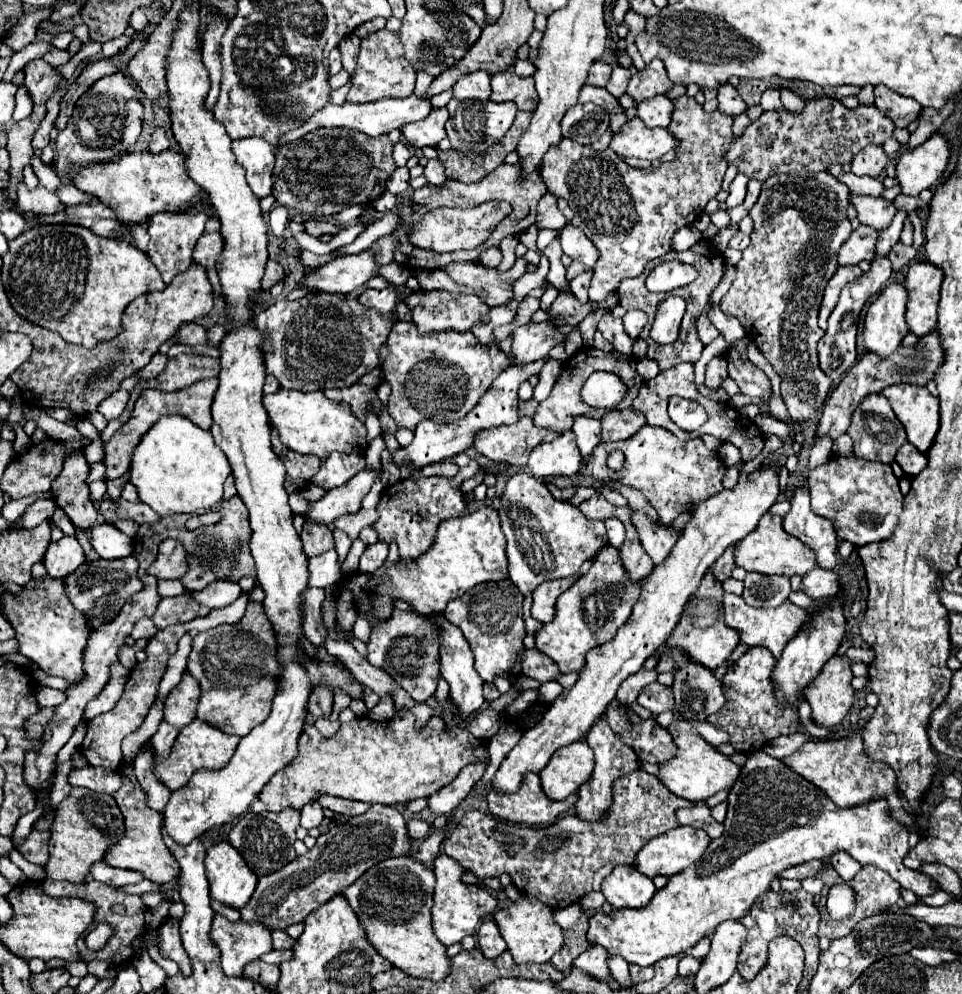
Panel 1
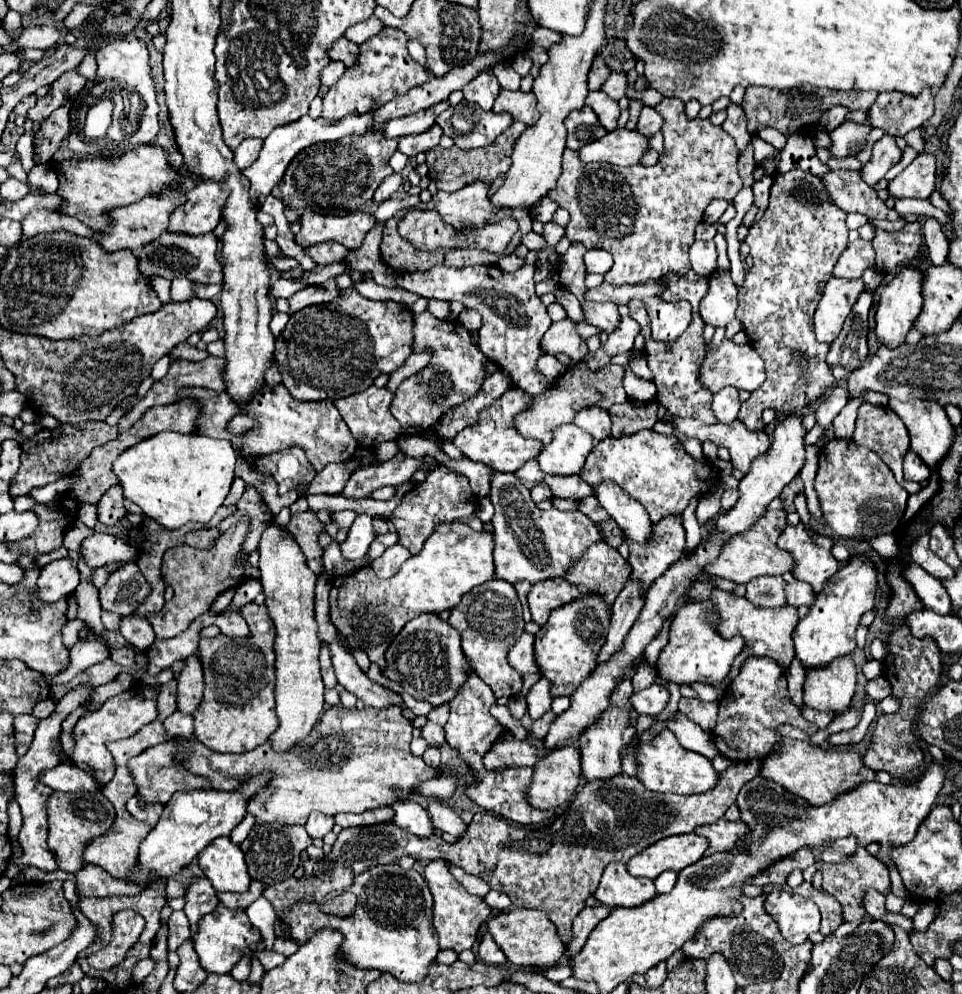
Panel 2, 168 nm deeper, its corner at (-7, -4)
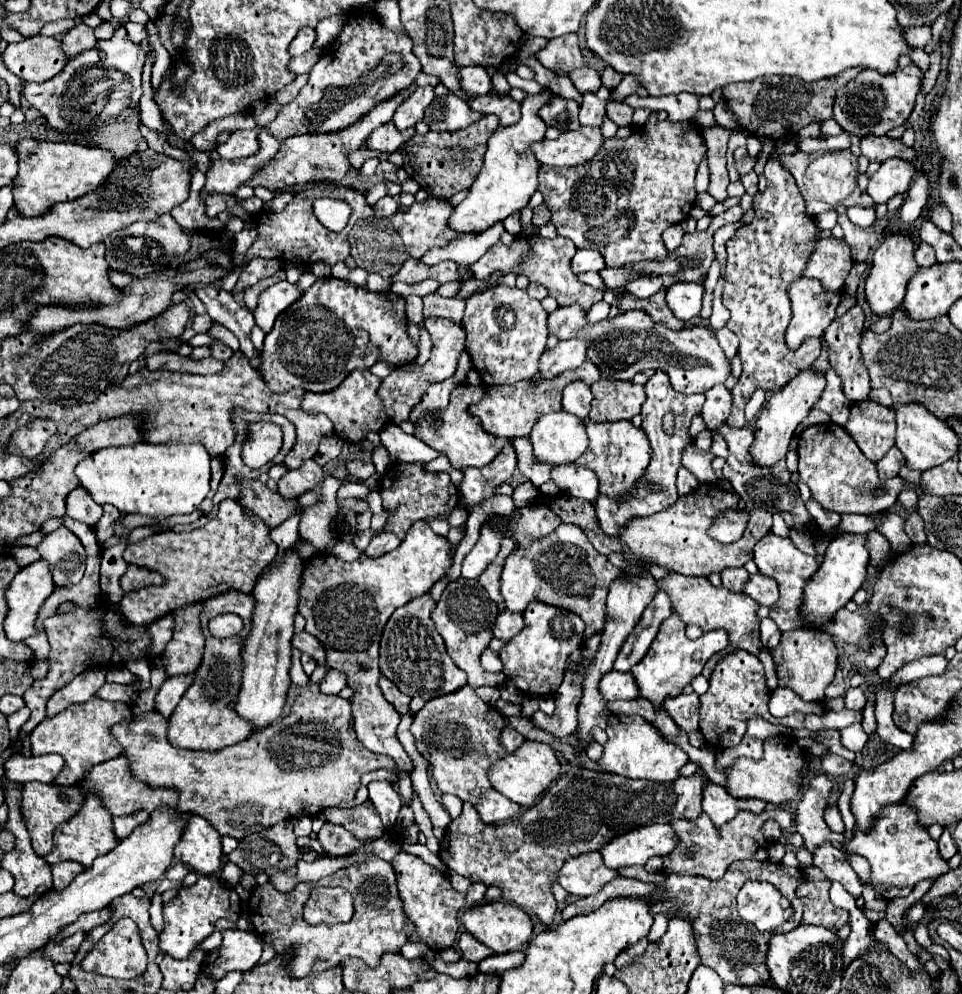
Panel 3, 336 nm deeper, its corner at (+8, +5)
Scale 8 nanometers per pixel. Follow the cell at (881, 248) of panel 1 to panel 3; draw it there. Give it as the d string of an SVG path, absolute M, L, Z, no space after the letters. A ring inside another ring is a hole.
M888 159L880 165L880 169L870 177L868 195L874 203L886 203L896 193L906 193L914 179L914 163L906 159Z

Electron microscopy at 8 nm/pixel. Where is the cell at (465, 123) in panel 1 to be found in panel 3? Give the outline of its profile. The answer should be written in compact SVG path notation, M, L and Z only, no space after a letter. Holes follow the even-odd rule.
M448 93L446 97L436 97L432 105L428 105L424 121L434 131L458 131L476 123L480 117L482 113L472 111L462 97Z

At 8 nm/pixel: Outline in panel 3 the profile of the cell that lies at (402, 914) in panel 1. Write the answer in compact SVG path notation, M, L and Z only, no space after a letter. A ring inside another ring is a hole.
M368 857L362 863L356 863L352 867L336 871L330 877L314 881L314 885L344 887L352 893L354 915L348 923L306 923L302 917L304 885L308 887L308 883L298 883L292 891L282 893L274 885L266 883L264 887L258 885L250 895L250 919L254 921L256 933L262 935L264 941L270 941L276 953L282 953L286 947L294 949L294 957L288 965L292 977L306 977L310 973L332 969L340 965L344 957L358 957L374 969L376 965L380 965L380 957L384 953L398 953L414 933L412 921L404 917L404 901L400 901L396 871L392 869L392 863L380 857Z

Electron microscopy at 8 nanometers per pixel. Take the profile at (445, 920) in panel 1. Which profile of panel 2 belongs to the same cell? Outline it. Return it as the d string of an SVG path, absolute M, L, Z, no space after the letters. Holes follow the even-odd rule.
M433 860L425 868L425 880L433 896L433 926L439 934L439 946L451 948L455 952L471 950L479 926L491 916L491 908L485 904L483 898L471 896L447 870L447 864L443 860Z

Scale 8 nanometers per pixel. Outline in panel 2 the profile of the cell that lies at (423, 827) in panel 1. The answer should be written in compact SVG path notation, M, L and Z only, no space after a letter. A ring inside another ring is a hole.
M405 798L405 800L395 800L391 808L395 810L395 826L399 826L401 830L407 830L421 838L433 834L431 818L427 816L427 810L421 804Z

